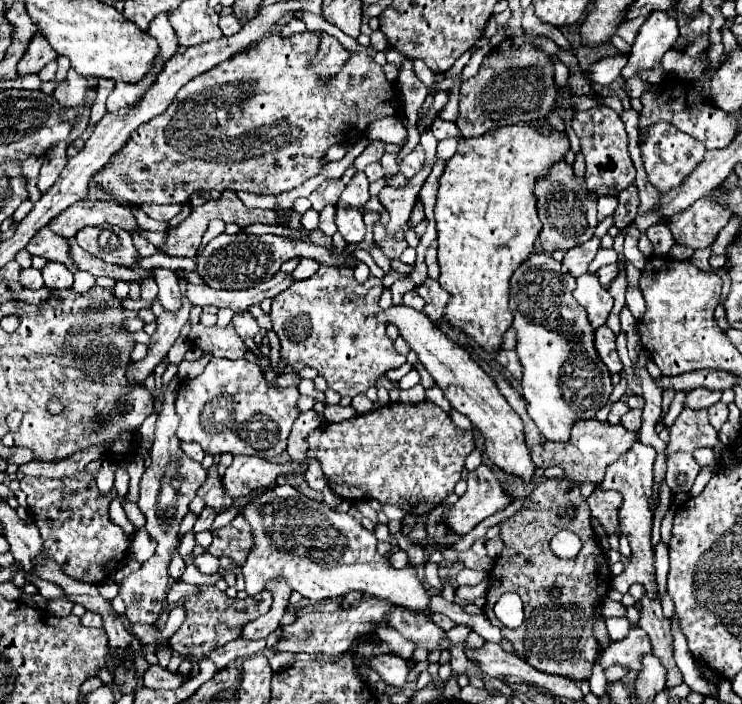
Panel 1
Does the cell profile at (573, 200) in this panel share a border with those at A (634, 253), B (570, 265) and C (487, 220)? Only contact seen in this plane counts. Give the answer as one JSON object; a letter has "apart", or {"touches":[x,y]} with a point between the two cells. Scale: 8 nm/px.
{"A":"apart","B":{"touches":[579,244]},"C":{"touches":[536,196]}}

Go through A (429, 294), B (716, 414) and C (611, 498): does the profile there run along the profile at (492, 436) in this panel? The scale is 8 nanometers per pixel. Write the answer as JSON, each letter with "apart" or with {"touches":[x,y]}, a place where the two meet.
{"A":{"touches":[429,317]},"B":"apart","C":"apart"}

